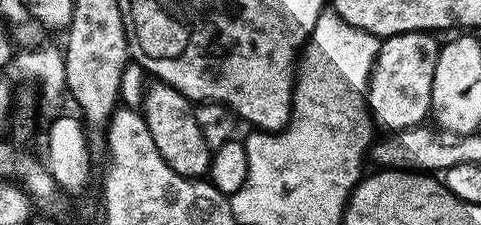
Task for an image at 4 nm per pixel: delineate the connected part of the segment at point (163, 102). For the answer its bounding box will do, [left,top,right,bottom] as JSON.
[141,81,212,178]

